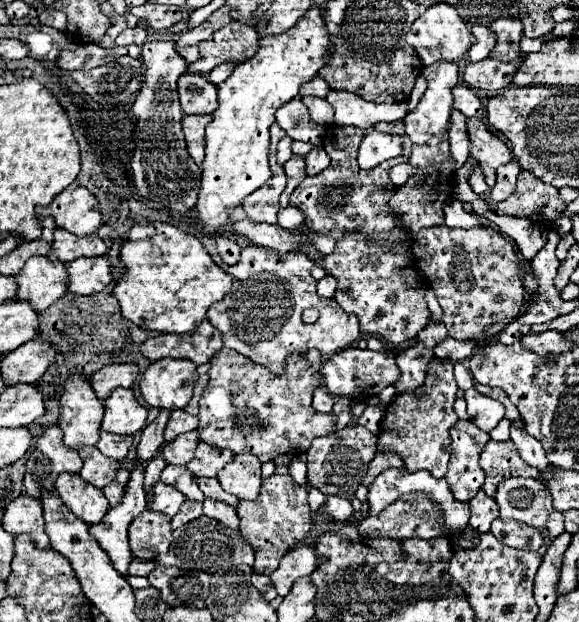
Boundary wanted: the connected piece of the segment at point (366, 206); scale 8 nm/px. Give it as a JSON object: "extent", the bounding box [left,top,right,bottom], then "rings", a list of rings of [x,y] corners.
{"extent":[290,127,412,239],"rings":[[[356,127],[332,129],[332,133],[324,139],[324,149],[332,159],[330,167],[314,177],[306,177],[290,195],[290,205],[300,207],[300,211],[304,211],[304,223],[318,235],[340,239],[346,233],[364,231],[364,235],[376,235],[376,239],[386,239],[396,227],[396,215],[392,215],[392,207],[388,207],[388,201],[394,191],[394,183],[390,181],[388,171],[396,163],[408,161],[408,155],[412,153],[412,141],[404,141],[404,155],[400,155],[398,159],[386,161],[370,171],[364,171],[356,163],[360,139],[362,131]]]}

